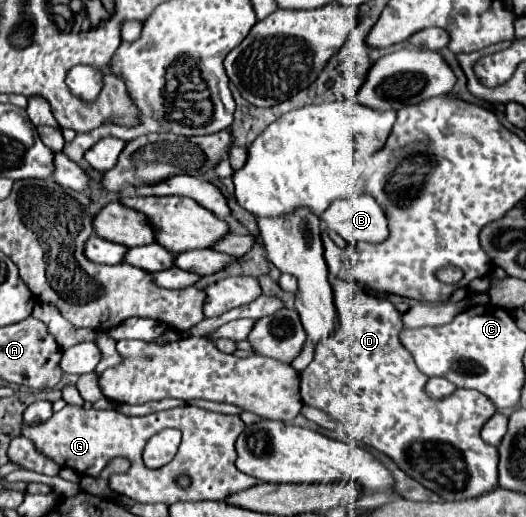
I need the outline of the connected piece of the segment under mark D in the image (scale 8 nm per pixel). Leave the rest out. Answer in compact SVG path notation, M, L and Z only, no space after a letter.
M322 232L324 257L333 282L333 304L337 310L337 328L315 346L311 364L299 372L299 388L303 404L313 406L329 414L333 420L345 426L349 438L357 444L379 450L389 456L405 474L437 492L445 500L465 500L481 496L497 486L497 448L483 442L481 428L495 414L495 406L487 396L475 390L457 388L451 396L431 398L425 392L427 376L417 368L411 354L405 352L399 334L403 330L401 312L387 300L365 292L363 286L341 276L342 250L325 232Z

